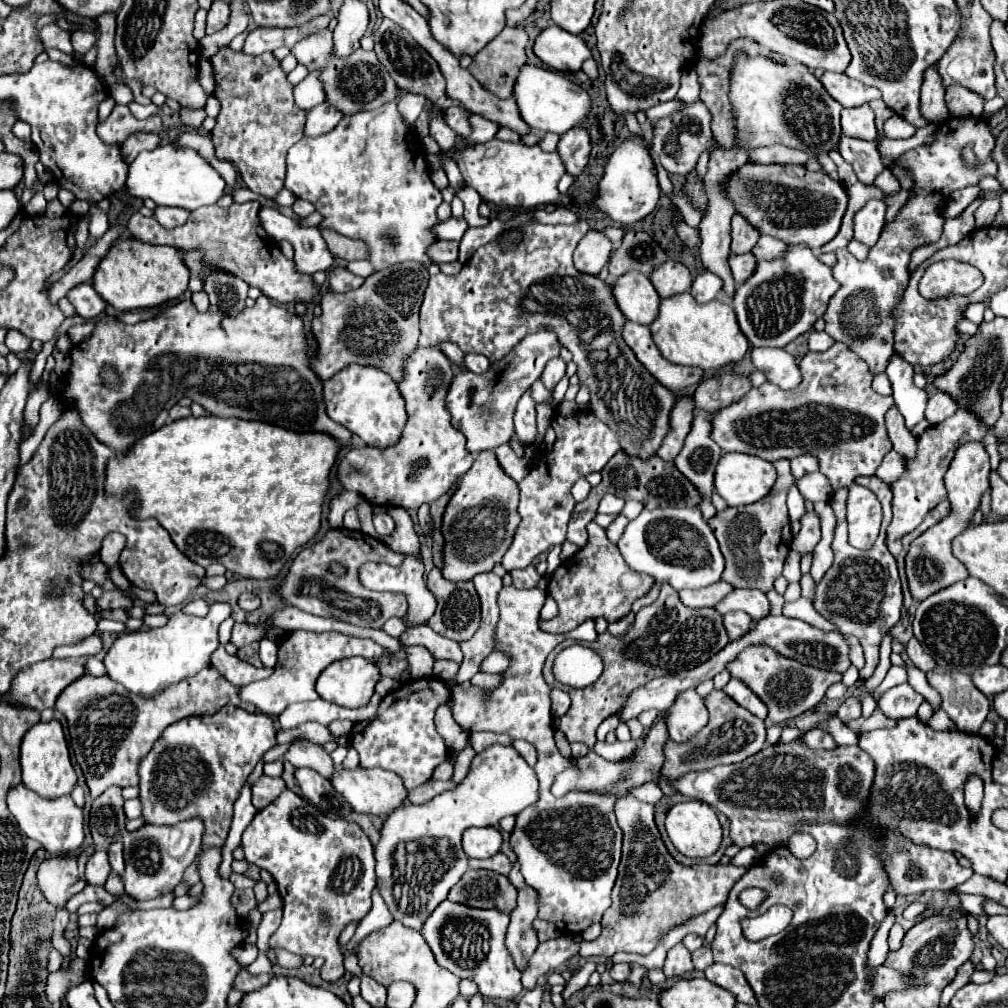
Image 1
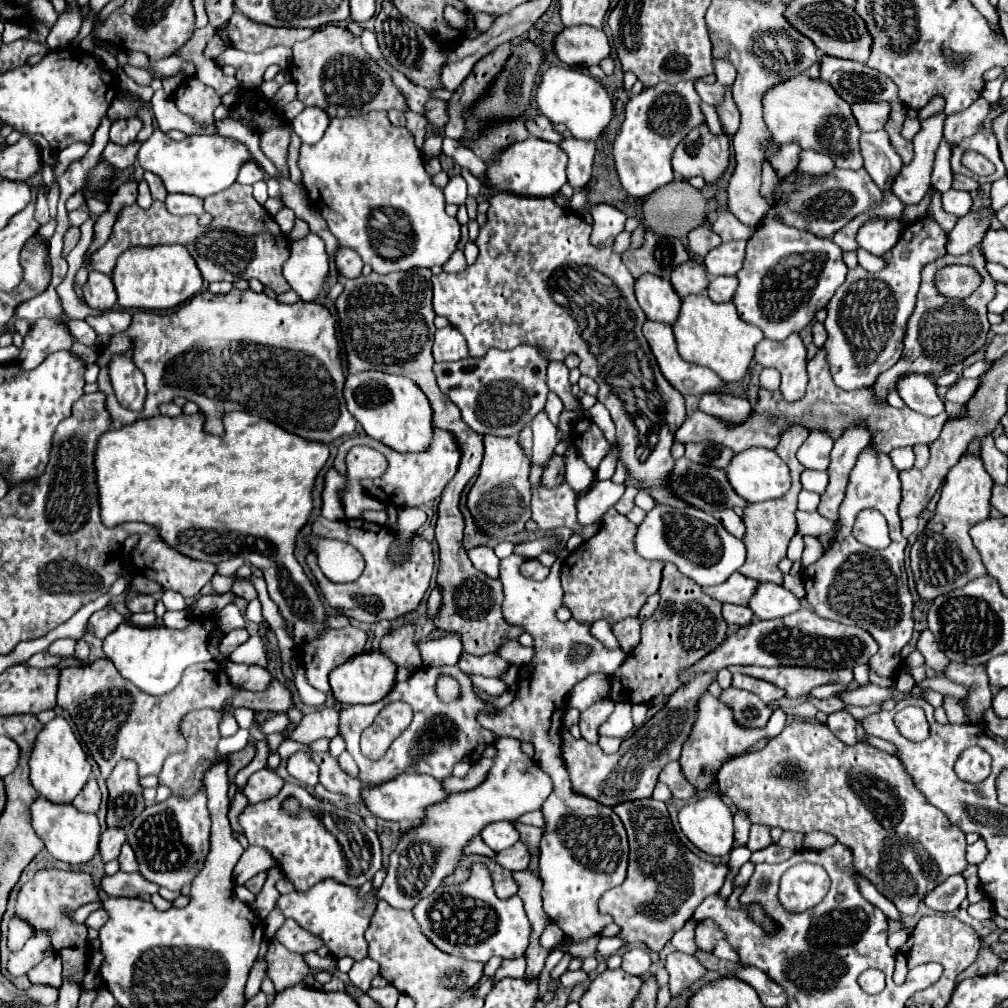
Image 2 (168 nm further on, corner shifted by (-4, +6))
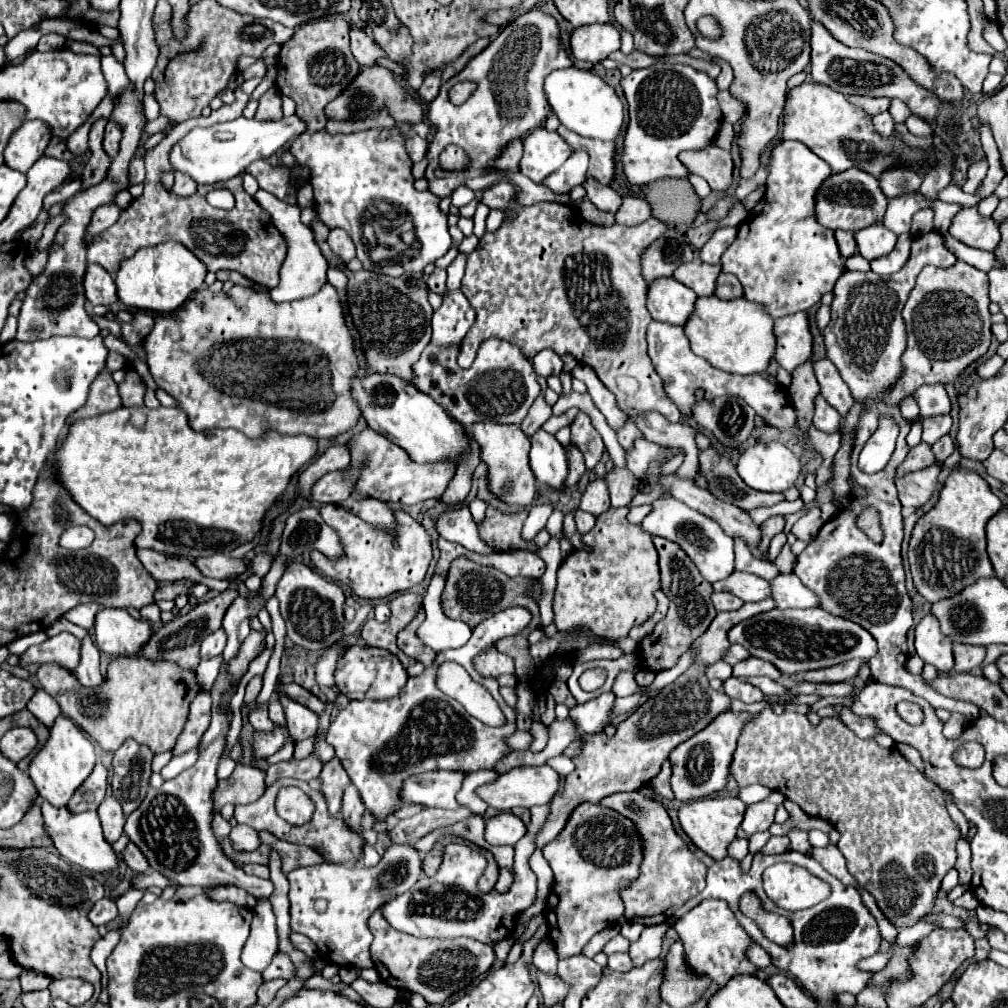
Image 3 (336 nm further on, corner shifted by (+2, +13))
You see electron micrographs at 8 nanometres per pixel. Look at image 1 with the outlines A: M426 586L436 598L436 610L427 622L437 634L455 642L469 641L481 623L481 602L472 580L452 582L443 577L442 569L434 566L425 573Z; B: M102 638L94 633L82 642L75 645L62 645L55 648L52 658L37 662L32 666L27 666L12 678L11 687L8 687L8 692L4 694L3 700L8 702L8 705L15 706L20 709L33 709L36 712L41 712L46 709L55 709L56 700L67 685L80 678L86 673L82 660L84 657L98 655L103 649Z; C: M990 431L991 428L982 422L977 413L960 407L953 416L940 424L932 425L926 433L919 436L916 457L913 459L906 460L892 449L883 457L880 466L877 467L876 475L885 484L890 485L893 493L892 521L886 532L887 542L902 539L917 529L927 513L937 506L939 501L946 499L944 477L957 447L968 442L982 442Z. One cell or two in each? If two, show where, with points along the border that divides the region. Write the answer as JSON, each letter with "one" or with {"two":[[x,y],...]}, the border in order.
{"A":"one","B":{"two":[[52,657],[79,658],[81,660]]},"C":{"two":[[907,460],[904,472],[890,485]]}}

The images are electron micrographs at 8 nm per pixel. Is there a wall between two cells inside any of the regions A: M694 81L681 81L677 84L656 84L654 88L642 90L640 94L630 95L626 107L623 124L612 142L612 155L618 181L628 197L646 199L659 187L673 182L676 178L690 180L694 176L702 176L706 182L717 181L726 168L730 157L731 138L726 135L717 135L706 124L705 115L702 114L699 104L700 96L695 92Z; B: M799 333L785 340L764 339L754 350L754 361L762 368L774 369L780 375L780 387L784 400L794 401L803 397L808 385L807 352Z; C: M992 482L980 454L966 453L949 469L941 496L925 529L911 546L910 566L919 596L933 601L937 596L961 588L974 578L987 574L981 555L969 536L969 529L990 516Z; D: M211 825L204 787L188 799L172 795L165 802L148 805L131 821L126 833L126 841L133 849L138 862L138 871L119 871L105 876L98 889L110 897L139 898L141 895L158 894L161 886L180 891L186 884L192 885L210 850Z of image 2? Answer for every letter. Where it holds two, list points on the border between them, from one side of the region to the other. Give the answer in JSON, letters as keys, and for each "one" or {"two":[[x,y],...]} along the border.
{"A":{"two":[[705,123],[703,122],[695,126],[672,151],[670,163],[675,176]]},"B":"one","C":"one","D":{"two":[[138,870],[148,881],[160,886]]}}

